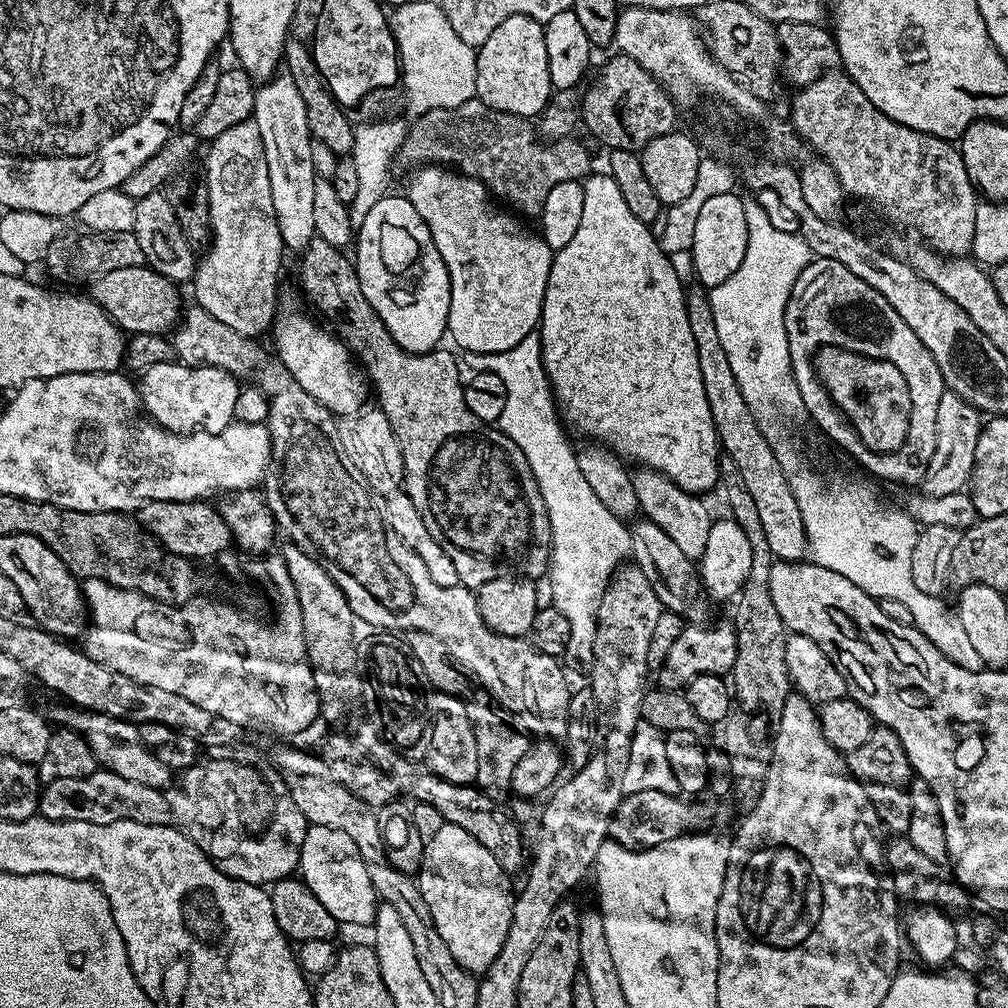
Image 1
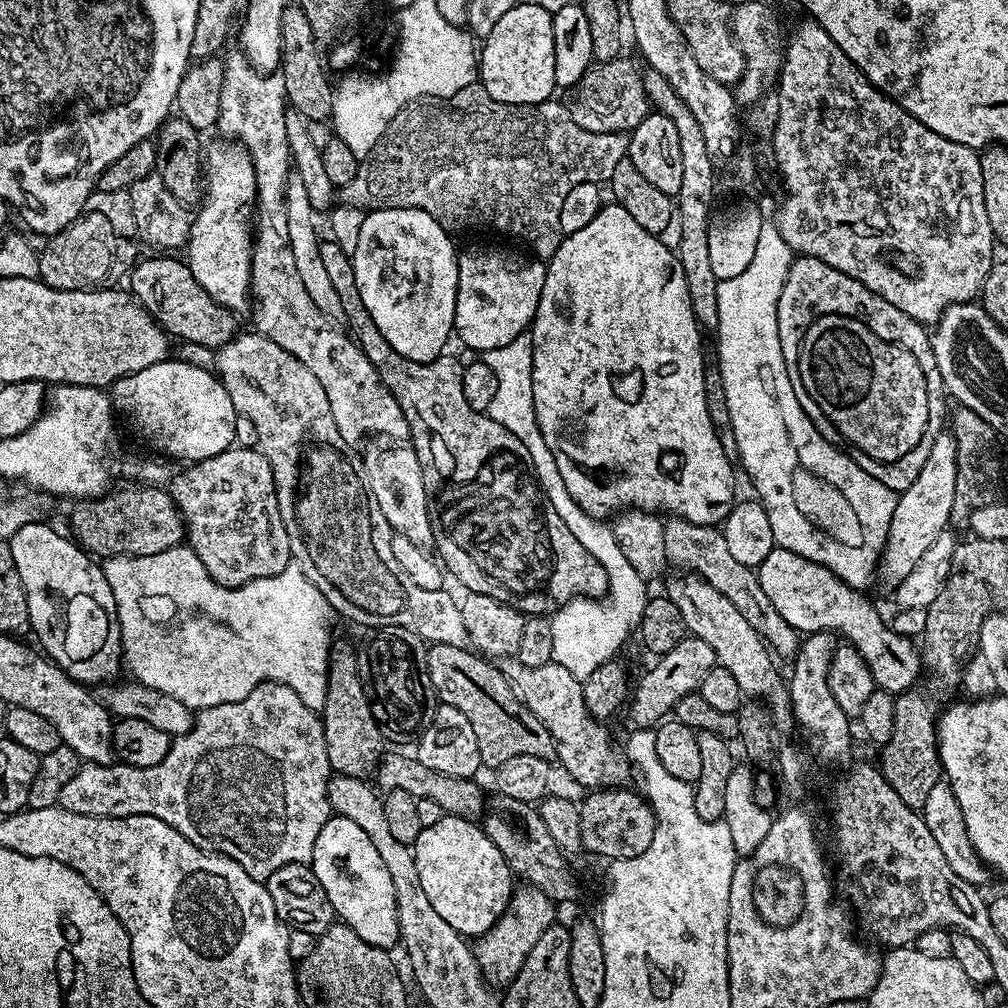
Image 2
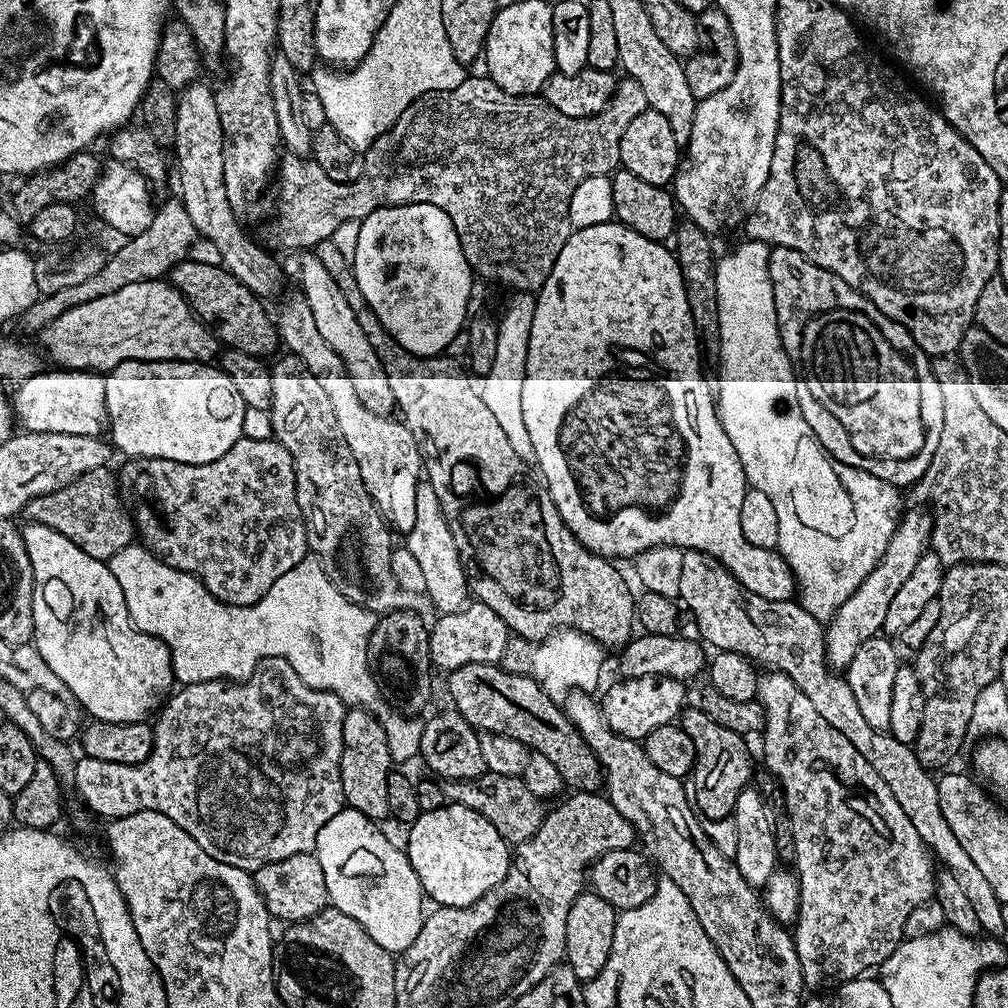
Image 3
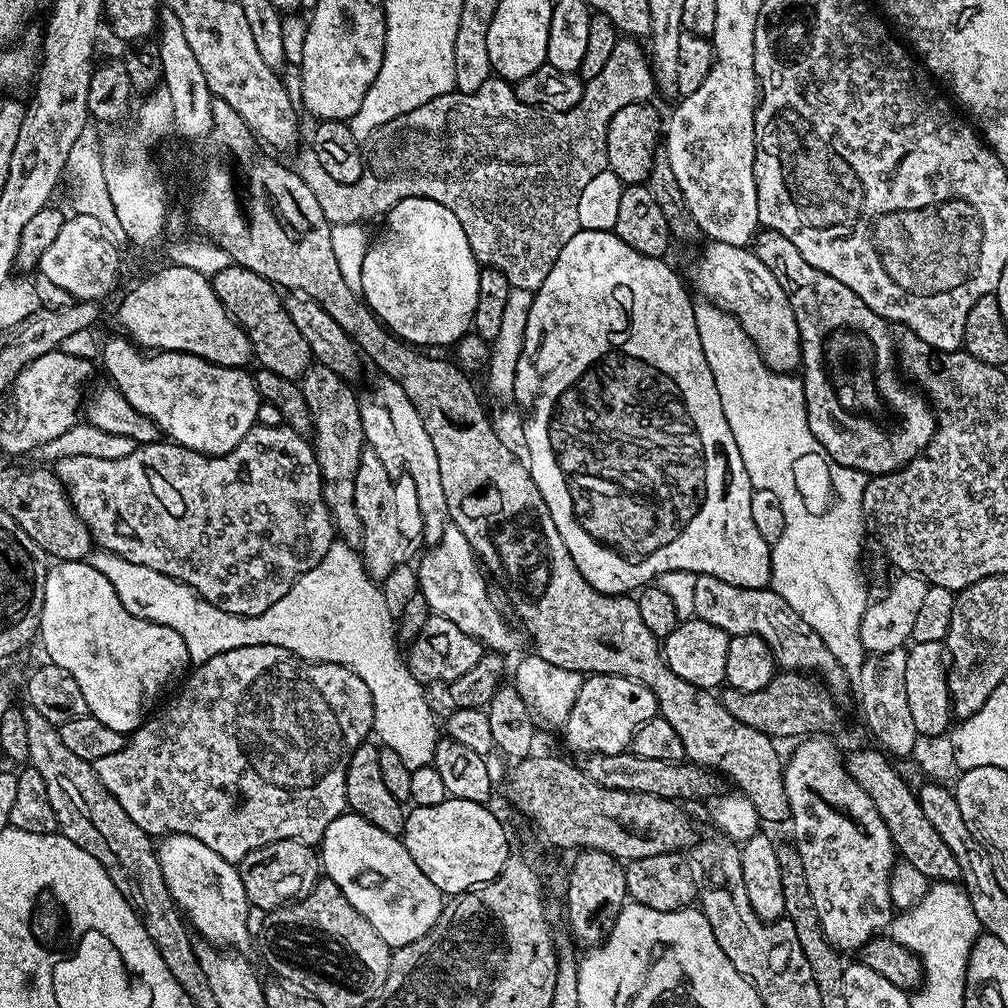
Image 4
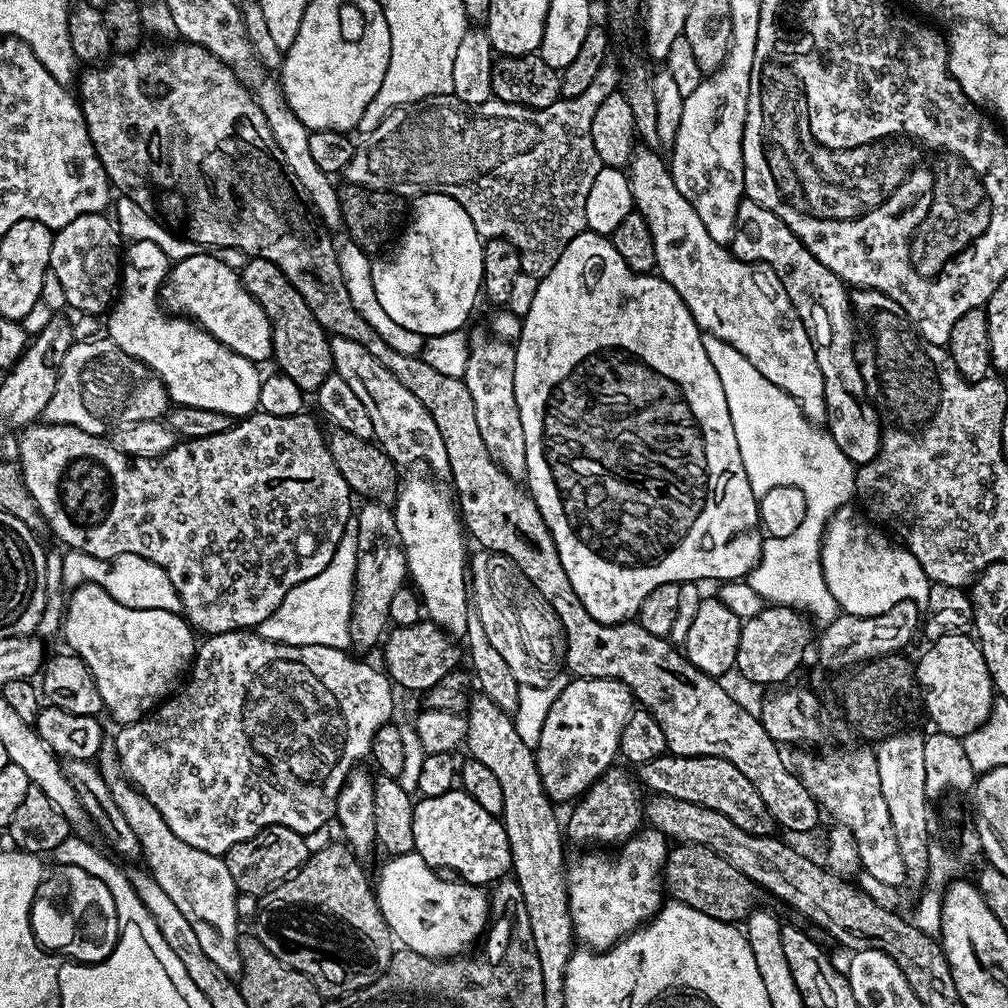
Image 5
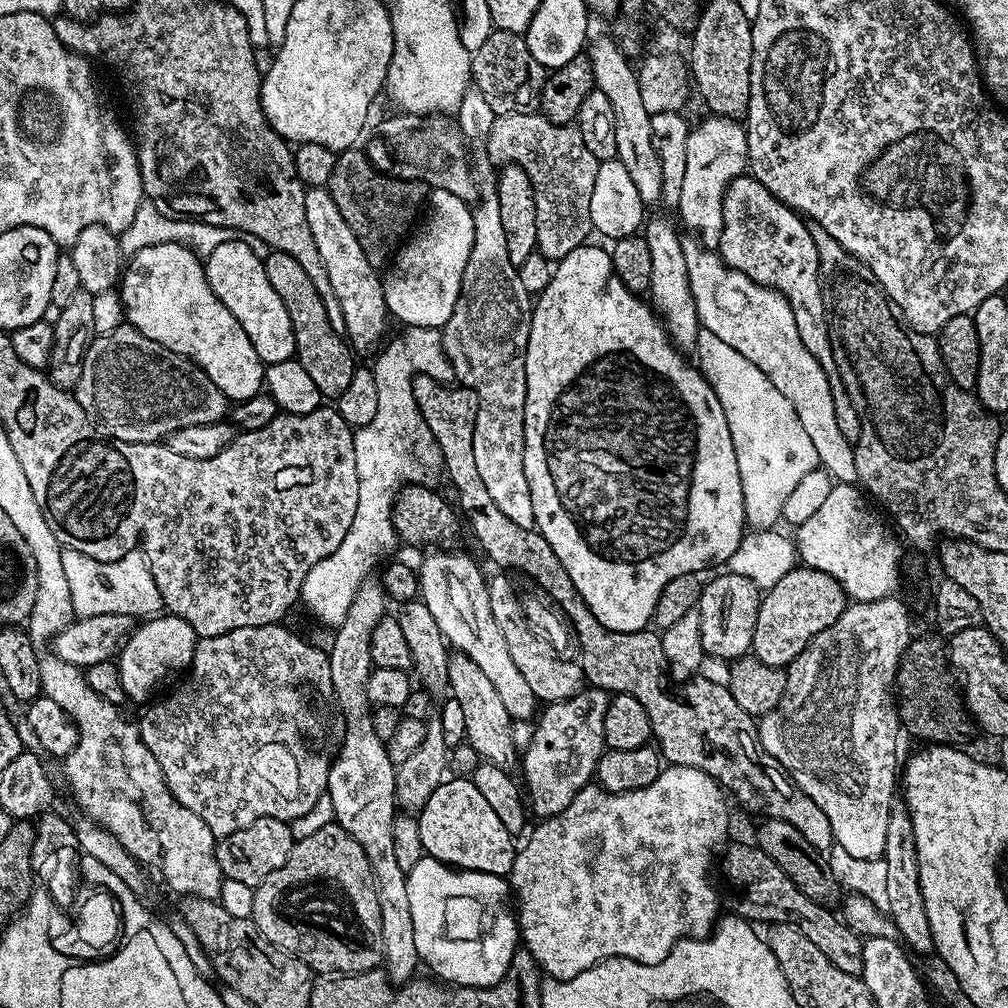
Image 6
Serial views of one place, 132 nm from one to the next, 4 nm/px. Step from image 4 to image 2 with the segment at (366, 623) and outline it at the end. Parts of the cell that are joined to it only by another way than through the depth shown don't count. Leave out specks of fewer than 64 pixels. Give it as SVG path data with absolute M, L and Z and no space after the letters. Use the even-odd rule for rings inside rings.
M187 546L162 550L162 554L110 556L103 561L102 567L106 574L106 582L110 582L110 594L114 594L114 606L116 607L118 626L120 627L120 641L124 647L122 660L127 671L128 668L132 671L131 679L135 683L144 684L147 688L153 688L154 690L162 690L162 694L170 694L170 698L182 702L187 708L199 710L210 706L222 706L226 702L238 702L242 698L246 698L246 694L250 694L250 690L254 690L260 684L271 682L290 686L290 690L294 690L294 694L298 694L298 698L302 698L302 702L310 710L319 713L323 709L326 702L330 653L334 648L334 643L332 644L334 613L328 604L328 599L317 590L314 582L310 582L310 578L306 578L306 574L299 564L293 562L286 566L286 570L282 570L270 578L251 580L237 588L227 588L218 582L214 582L214 578L210 578L210 574L206 570L206 566L202 566L198 554L194 554L194 550Z

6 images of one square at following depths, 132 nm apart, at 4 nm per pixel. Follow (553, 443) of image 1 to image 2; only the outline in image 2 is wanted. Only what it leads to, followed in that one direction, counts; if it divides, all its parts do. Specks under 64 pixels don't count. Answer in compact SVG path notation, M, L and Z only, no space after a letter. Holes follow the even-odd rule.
M525 334L514 338L514 342L506 342L506 346L498 346L494 350L483 353L482 363L494 370L494 378L498 378L498 391L494 394L494 402L490 402L487 413L498 426L506 426L526 446L526 454L532 459L532 473L540 483L545 498L554 506L558 518L566 522L570 534L586 546L594 558L606 570L608 590L606 598L589 598L577 596L575 600L566 602L551 613L552 629L554 630L554 654L552 663L566 666L570 674L574 674L583 682L608 660L617 655L616 651L623 646L628 638L628 631L639 629L642 610L650 595L649 585L626 562L626 554L622 554L622 546L614 538L611 527L605 521L595 520L566 490L566 482L562 482L562 474L558 474L558 462L554 462L554 454L550 454L550 446L546 446L546 438L542 438L538 418L534 414L534 382L532 381L532 337Z

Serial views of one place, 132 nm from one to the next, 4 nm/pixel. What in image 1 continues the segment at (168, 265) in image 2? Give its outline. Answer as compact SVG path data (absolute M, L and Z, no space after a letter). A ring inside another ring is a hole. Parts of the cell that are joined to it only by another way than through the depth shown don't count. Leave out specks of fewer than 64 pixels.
M144 264L126 266L126 270L110 270L110 274L102 274L97 280L91 281L90 288L92 288L92 292L90 291L92 303L102 306L103 312L125 334L168 334L177 327L182 315L180 292L176 289L179 287L170 278L158 274Z

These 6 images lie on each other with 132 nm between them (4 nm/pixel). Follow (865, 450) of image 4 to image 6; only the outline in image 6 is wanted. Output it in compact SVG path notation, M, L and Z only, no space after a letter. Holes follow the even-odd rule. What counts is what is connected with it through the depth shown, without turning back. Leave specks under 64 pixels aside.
M752 175L736 176L724 191L722 238L718 251L734 270L746 274L746 278L762 286L781 292L786 302L790 302L798 322L802 346L806 346L806 350L818 358L818 366L822 366L830 382L830 390L834 394L834 414L838 414L838 427L846 439L854 442L860 437L860 419L834 362L828 316L824 312L824 299L820 293L818 246L812 237L811 227L805 223L800 213L787 208Z

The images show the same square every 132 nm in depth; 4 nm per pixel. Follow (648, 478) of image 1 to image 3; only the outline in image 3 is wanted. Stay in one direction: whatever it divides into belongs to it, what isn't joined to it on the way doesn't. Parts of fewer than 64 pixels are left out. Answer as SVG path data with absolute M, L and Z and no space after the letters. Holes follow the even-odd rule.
M685 551L678 588L679 603L687 611L688 608L692 611L696 628L700 631L699 639L705 645L713 644L713 649L722 652L737 652L753 662L764 663L765 669L786 674L786 678L790 678L790 682L794 682L798 690L810 698L814 710L818 710L818 714L822 714L822 718L826 718L838 734L845 736L854 750L870 762L870 766L874 766L882 782L890 786L890 794L894 794L898 806L902 806L906 818L910 818L914 830L918 830L918 838L922 838L922 842L935 854L939 863L941 860L944 863L941 865L954 874L954 878L964 881L966 898L970 898L970 906L974 906L978 914L981 929L989 937L1003 937L1006 930L1002 926L1002 902L994 894L990 882L982 879L978 866L974 866L966 850L962 850L962 842L954 838L950 822L942 816L937 777L917 758L913 745L898 742L891 732L874 729L866 722L845 677L828 666L828 656L824 652L825 625L795 599L771 600L746 590L742 582L738 582L738 578L722 566L722 562L704 552Z

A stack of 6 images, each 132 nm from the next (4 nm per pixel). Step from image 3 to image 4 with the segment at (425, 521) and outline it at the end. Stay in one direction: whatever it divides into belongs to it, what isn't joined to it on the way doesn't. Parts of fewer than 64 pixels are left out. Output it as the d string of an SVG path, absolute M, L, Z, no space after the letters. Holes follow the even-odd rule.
M454 523L446 524L442 538L429 548L432 549L421 558L416 568L416 576L420 579L419 592L428 597L429 609L435 615L449 618L458 630L479 640L489 651L504 654L504 628L509 621L501 616L490 598L488 586L480 574L479 557L462 530Z

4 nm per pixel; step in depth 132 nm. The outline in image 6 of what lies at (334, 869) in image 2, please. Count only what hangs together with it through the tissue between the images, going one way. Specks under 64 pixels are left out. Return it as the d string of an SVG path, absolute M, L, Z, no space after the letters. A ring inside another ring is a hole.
M427 854L406 875L406 895L410 898L410 915L414 921L414 947L423 967L428 967L433 977L457 988L489 988L502 982L522 940L518 916L510 899L509 881L485 872L457 870Z

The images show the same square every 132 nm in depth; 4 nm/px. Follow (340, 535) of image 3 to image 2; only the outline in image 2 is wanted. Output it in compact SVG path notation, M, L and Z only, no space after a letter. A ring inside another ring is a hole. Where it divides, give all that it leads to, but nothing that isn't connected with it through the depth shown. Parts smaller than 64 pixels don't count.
M255 330L241 331L220 348L215 349L215 373L230 394L230 402L236 407L239 415L250 418L258 430L258 448L270 462L274 470L274 486L278 498L278 510L290 538L290 550L295 563L314 582L314 586L328 599L333 613L345 616L356 624L365 624L371 630L382 626L402 626L418 634L432 644L449 644L465 647L468 644L466 626L462 626L462 614L457 597L452 597L448 590L431 592L414 586L410 578L398 566L394 558L394 535L386 514L368 491L368 485L359 467L352 465L348 457L342 434L330 414L330 402L326 390L322 390L318 378L294 358L286 354L278 342L260 335Z

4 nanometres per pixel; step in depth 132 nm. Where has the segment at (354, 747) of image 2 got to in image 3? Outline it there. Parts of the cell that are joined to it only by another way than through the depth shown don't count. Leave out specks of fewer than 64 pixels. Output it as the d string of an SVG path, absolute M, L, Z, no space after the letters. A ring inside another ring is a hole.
M352 706L345 711L342 722L342 794L349 808L366 814L366 818L377 822L389 819L390 801L386 784L394 770L394 761L390 754L388 735L380 724L380 719L366 708Z

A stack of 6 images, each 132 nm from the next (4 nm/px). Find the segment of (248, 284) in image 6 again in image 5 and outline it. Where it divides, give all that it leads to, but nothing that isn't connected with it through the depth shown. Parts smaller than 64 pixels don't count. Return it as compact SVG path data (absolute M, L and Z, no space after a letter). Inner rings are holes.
M203 254L181 256L178 262L171 265L168 279L164 281L162 289L163 307L169 313L179 314L184 318L191 317L195 323L206 329L214 338L218 338L218 342L227 344L230 350L234 350L234 354L242 354L242 358L253 362L269 359L272 350L272 323L266 310L262 310L259 302L244 288L239 271L235 267L232 269L226 261L220 261L216 257L219 255L208 255L212 256L203 256Z

